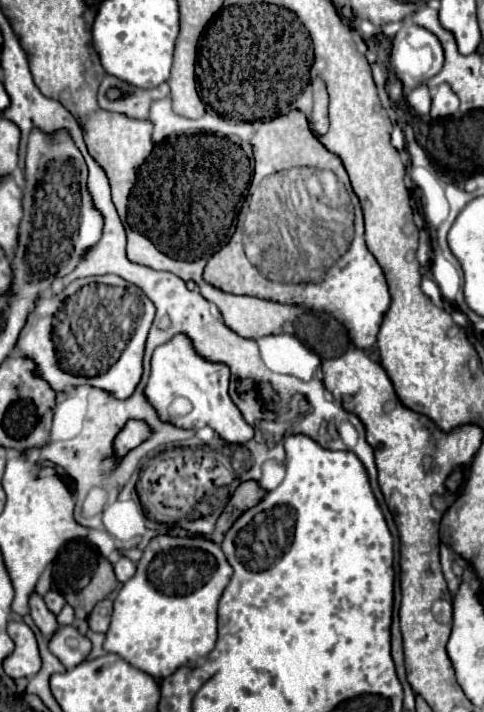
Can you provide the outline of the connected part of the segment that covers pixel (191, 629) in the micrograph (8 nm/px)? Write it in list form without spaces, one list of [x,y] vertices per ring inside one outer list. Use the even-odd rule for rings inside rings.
[[[156,536],[146,546],[136,574],[122,584],[116,600],[112,622],[106,632],[104,650],[122,656],[134,668],[150,674],[152,678],[166,678],[176,666],[196,666],[198,658],[204,658],[216,644],[216,608],[218,600],[232,578],[232,568],[226,562],[224,552],[214,542],[192,536]]]

